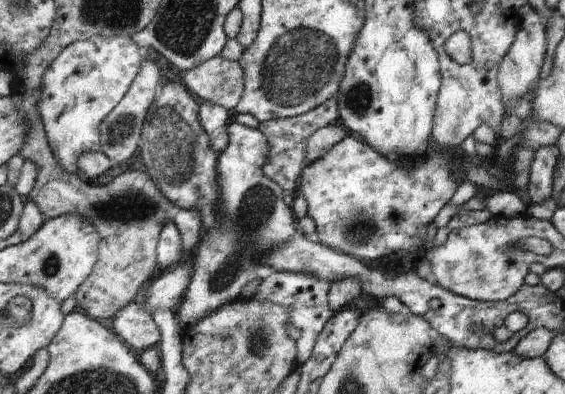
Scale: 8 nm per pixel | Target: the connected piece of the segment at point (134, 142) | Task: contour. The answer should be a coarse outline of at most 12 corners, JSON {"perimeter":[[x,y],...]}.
{"perimeter":[[149,58],[101,123],[101,153],[113,164],[139,148],[146,112],[162,82]]}

